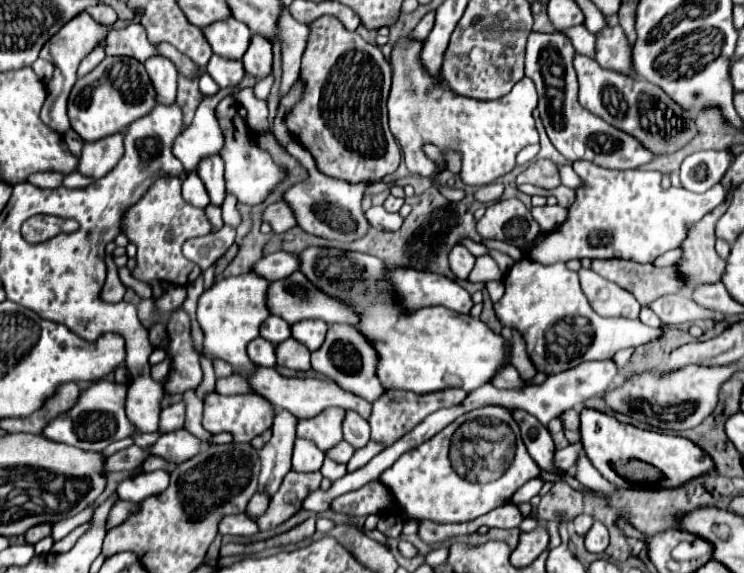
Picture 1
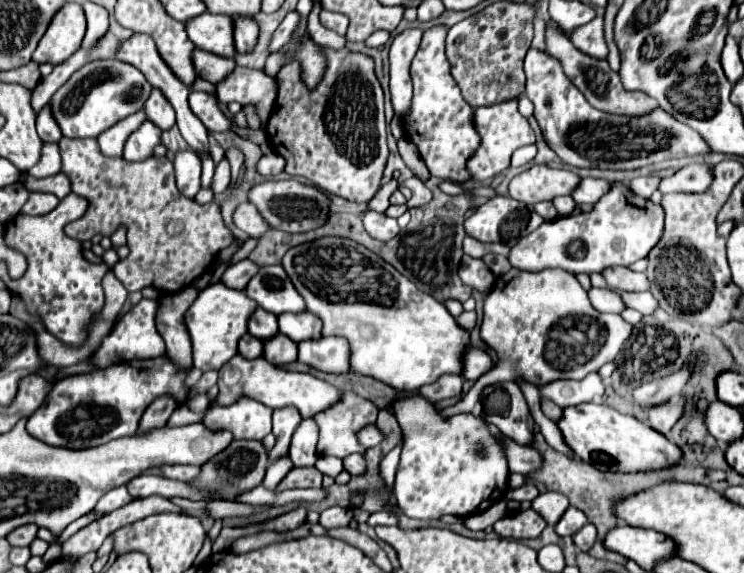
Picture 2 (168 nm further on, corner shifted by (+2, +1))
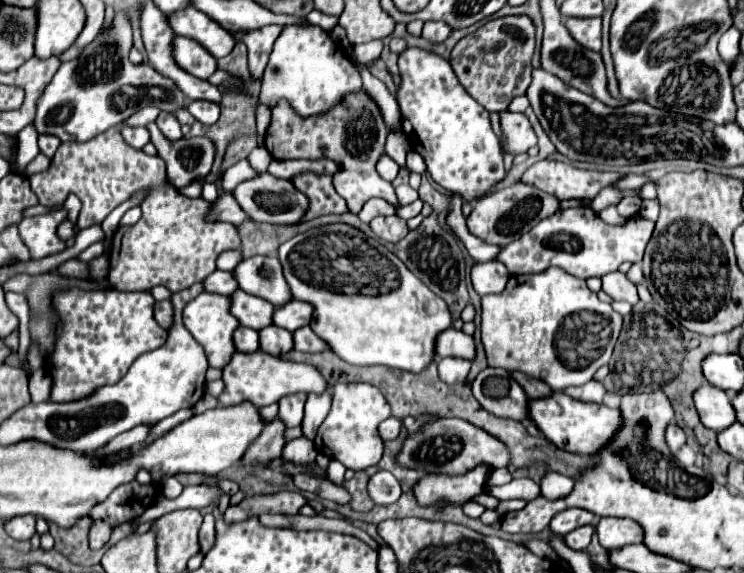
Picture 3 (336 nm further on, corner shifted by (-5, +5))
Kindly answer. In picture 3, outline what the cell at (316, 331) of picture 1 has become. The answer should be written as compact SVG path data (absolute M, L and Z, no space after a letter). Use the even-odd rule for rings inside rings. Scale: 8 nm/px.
M288 301L284 303L282 307L274 309L274 315L272 315L272 323L276 327L282 327L282 329L288 329L288 331L296 331L296 327L304 327L308 325L308 319L312 317L312 307L304 301Z

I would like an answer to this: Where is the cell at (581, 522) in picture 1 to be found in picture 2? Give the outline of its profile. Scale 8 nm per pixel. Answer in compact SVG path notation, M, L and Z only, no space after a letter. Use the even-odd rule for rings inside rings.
M569 507L569 509L563 513L561 521L555 525L555 531L557 531L561 537L573 535L573 533L577 533L585 523L587 523L587 517L585 517L581 511Z

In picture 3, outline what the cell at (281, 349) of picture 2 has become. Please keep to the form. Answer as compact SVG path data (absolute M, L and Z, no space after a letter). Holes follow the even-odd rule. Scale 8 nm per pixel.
M268 325L258 331L260 335L260 349L270 355L280 355L292 349L292 333L284 331L282 327Z

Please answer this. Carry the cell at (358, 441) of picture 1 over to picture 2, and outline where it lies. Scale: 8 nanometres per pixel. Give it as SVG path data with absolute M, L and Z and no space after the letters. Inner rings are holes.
M365 425L363 429L357 431L357 441L365 449L369 449L369 447L373 447L373 445L377 445L381 441L381 433L379 433L379 429L375 425Z

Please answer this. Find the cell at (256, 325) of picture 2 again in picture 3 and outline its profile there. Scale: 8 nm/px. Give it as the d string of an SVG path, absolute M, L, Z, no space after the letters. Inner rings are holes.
M236 289L230 295L230 313L238 319L240 325L250 327L254 331L260 331L260 327L272 325L272 311L274 307L266 303L260 297L248 295L240 289Z

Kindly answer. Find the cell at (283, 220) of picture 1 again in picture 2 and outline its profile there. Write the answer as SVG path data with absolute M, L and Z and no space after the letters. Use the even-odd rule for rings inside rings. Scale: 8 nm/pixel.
M253 203L237 205L237 209L233 213L233 221L249 237L261 237L271 229L271 225L263 219L263 215L257 211L257 207Z

